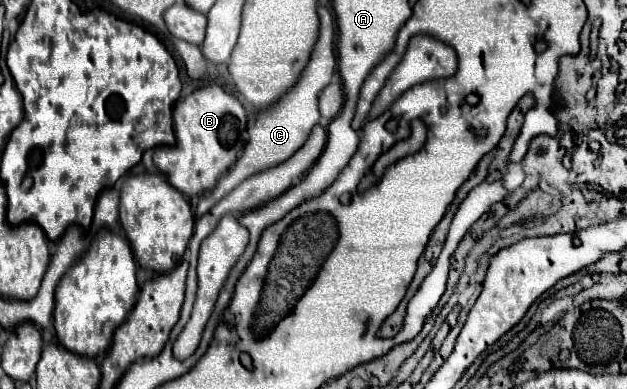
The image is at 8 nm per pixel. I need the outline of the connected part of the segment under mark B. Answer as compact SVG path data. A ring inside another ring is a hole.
M211 82L197 88L185 100L179 100L172 112L173 130L175 130L175 144L173 146L157 146L153 152L153 162L159 172L167 176L167 180L185 196L197 196L211 190L217 178L237 160L245 142L247 142L247 114L241 102L227 92L223 86Z

